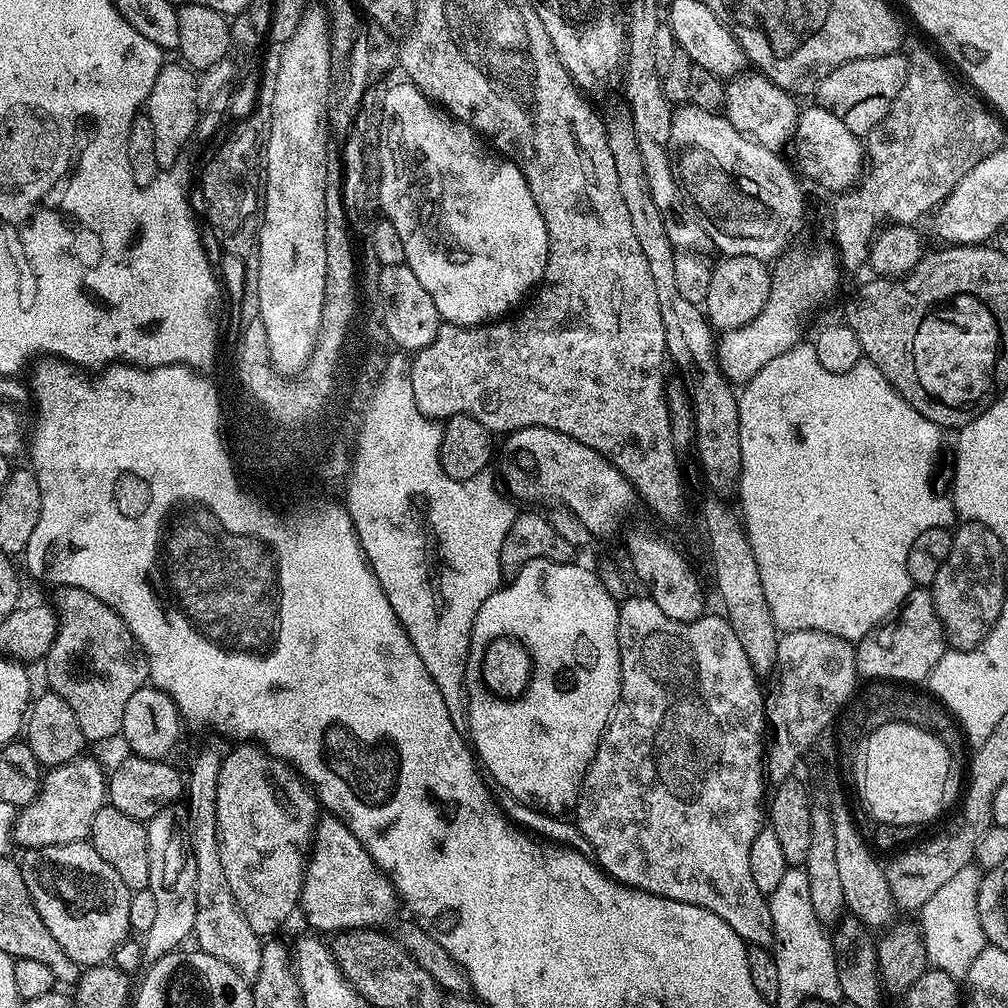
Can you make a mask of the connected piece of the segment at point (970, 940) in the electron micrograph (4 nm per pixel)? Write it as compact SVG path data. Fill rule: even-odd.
M969 866L958 870L950 882L930 897L918 910L918 929L923 935L928 963L933 969L957 978L967 977L974 958L986 947L984 931L978 918L978 890L982 872L979 867Z

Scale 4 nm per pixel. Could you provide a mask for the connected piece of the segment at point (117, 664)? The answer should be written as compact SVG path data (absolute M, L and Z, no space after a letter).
M60 586L55 592L56 637L46 657L48 687L68 703L70 710L74 710L85 741L112 740L115 736L117 739L122 733L122 714L126 710L126 702L130 702L134 690L149 683L148 660L130 634L126 622L114 609L106 606L106 602L94 598L94 594L84 588Z

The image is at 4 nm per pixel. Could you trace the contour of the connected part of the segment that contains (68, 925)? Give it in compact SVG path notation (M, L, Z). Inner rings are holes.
M79 840L69 844L55 844L30 848L19 857L22 878L26 890L41 915L42 922L53 934L55 941L62 946L66 954L81 966L107 964L115 957L116 949L130 936L130 898L132 891L122 882L122 877L94 850L91 842Z

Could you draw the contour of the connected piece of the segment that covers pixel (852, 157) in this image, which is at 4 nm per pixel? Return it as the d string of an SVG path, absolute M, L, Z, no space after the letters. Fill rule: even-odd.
M823 106L808 108L799 113L796 117L796 135L794 145L796 144L796 158L800 162L801 168L816 184L821 184L824 188L829 188L832 194L840 194L845 190L851 189L853 185L861 179L862 168L860 163L864 164L866 160L865 145L846 126L842 126L842 118L838 118L830 109Z

